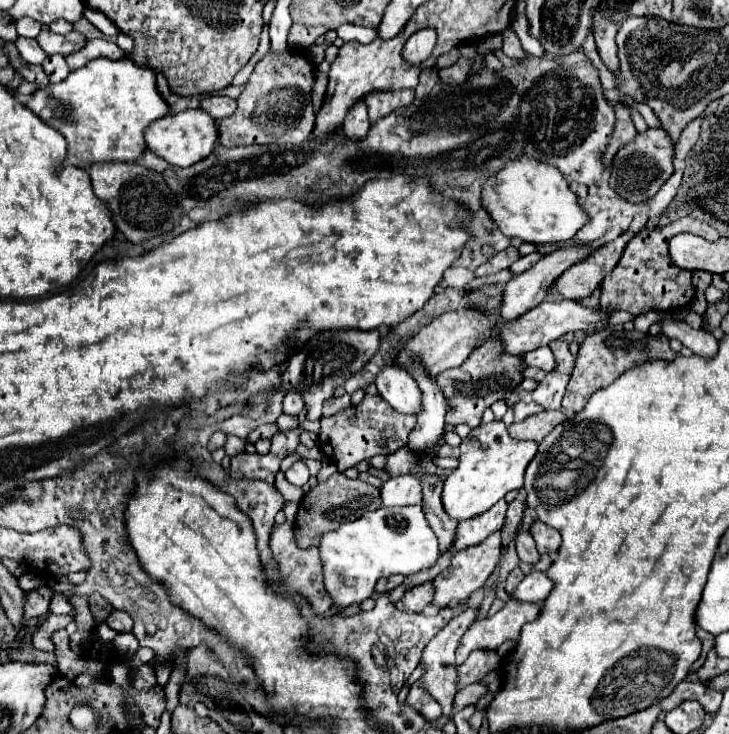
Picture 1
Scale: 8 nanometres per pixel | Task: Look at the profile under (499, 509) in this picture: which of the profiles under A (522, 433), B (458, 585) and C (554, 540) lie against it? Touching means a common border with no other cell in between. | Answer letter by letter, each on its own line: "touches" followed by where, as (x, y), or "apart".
A: apart
B: touches (479, 541)
C: apart

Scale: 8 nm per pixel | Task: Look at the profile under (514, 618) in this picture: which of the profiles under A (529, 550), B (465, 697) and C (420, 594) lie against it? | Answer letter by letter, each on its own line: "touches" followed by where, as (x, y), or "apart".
A: apart
B: apart
C: apart

